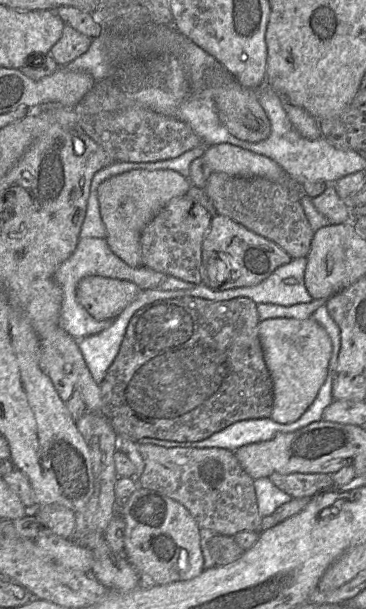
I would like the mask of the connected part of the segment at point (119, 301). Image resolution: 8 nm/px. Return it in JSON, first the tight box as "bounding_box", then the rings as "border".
{"bounding_box":[77,276,141,319],"border":[[[87,276],[77,286],[77,300],[95,319],[115,319],[141,292],[132,282]]]}

